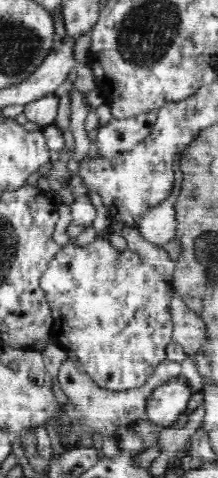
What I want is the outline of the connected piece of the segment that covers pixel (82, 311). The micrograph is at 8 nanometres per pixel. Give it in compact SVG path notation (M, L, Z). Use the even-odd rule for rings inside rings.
M110 225L87 244L73 238L59 246L51 260L47 260L47 266L39 276L39 284L51 312L53 323L49 336L55 344L66 350L99 388L115 394L127 394L145 386L147 379L167 358L167 346L171 344L174 331L170 304L175 292L155 267L149 266L135 252L117 248L110 239L113 234L115 230Z

